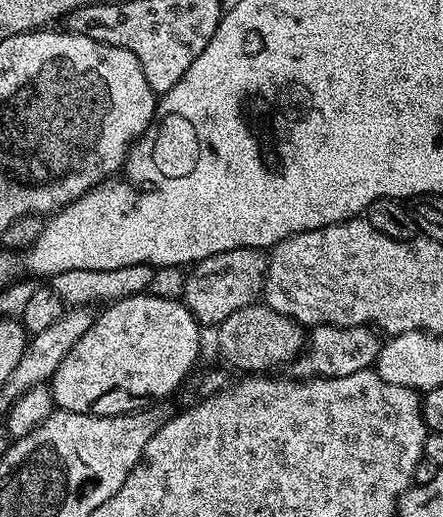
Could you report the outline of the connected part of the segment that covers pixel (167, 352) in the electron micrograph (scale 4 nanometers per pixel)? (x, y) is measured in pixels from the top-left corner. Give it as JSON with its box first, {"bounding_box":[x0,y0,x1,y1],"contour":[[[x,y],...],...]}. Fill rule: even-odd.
{"bounding_box":[50,293,202,415],"contour":[[[151,293],[126,296],[109,302],[103,309],[53,373],[50,380],[53,404],[62,411],[87,415],[129,415],[174,394],[200,355],[202,327],[195,314],[180,299],[163,299]]]}

